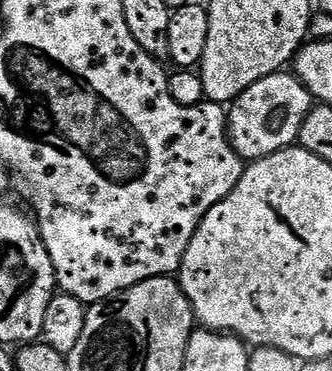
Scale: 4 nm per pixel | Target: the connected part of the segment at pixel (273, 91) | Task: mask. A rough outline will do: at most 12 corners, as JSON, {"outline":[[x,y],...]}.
{"outline":[[281,70],[227,109],[228,140],[246,162],[300,139],[314,107]]}

